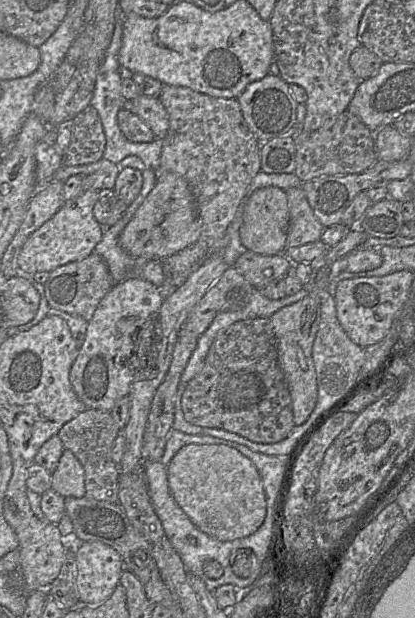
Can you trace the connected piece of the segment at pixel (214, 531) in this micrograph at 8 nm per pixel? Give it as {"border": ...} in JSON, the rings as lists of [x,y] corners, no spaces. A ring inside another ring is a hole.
{"border":[[[189,444],[166,466],[174,500],[210,537],[233,541],[252,535],[263,524],[267,502],[260,474],[254,463],[237,449],[223,444]]]}

